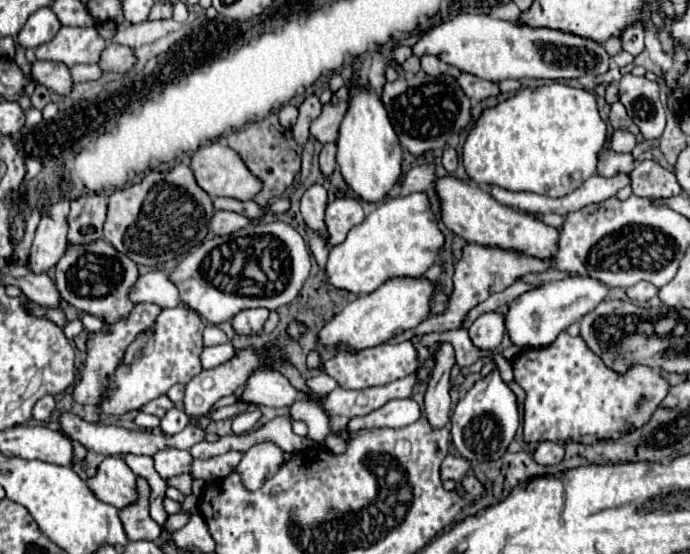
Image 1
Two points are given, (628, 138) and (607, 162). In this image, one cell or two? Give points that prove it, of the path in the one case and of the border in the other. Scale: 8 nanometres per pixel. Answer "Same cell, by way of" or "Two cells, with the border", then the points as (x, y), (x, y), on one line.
Two cells, with the border (608, 141), (609, 144), (612, 146), (612, 149), (614, 149), (614, 151), (620, 153), (631, 153)

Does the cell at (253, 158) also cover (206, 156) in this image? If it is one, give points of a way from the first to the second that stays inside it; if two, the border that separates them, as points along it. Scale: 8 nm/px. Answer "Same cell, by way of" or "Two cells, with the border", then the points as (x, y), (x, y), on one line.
Two cells, with the border (223, 141), (238, 153), (242, 161), (244, 161), (244, 165), (248, 167), (250, 173), (254, 174), (254, 177), (257, 177), (262, 182), (262, 185)

